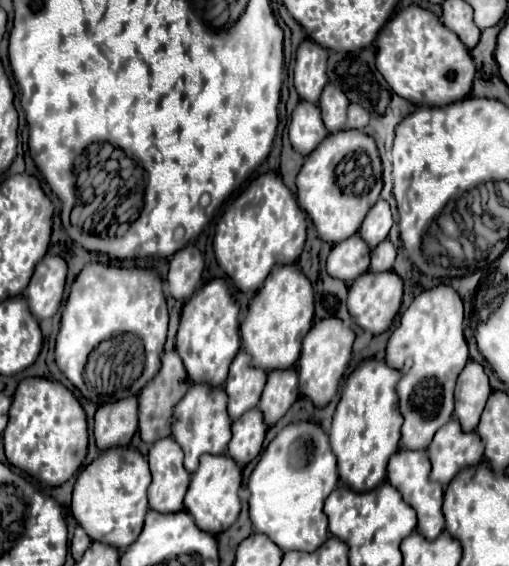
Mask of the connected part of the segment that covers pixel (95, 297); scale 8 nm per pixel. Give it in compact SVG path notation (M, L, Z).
M89 262L75 278L65 302L59 334L55 340L55 364L63 376L85 394L83 366L89 352L107 338L119 332L133 332L145 344L145 380L159 370L159 358L167 338L167 302L161 288L161 278L153 268L121 268L101 262Z

